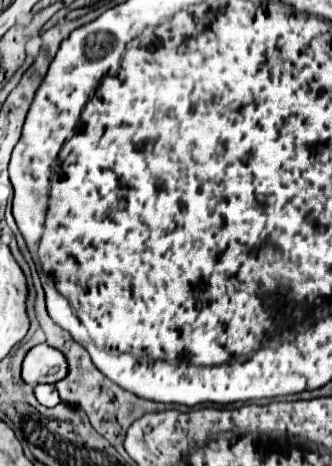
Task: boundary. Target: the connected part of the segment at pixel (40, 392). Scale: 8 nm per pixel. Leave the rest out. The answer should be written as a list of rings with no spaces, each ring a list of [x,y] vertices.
[[[41,384],[35,388],[35,398],[39,404],[47,406],[47,408],[53,408],[61,402],[59,394],[57,394],[57,388],[53,384]]]

